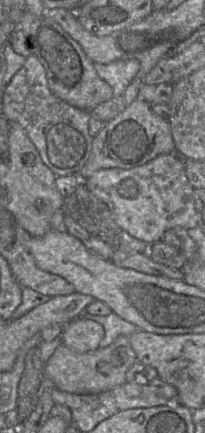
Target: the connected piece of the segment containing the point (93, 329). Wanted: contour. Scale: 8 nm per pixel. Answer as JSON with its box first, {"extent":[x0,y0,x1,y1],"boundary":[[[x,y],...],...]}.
{"extent":[61,318,104,353],"boundary":[[[83,318],[70,321],[61,333],[61,345],[78,353],[95,351],[104,336],[103,327]]]}

